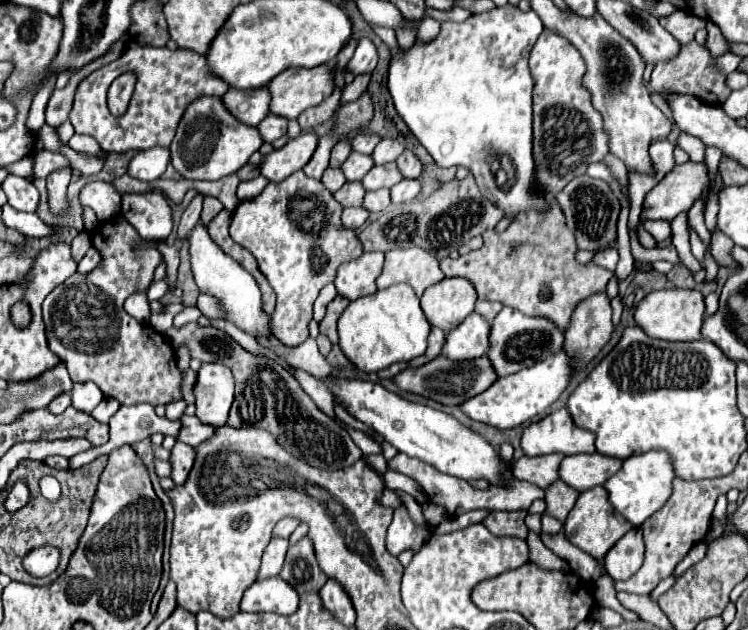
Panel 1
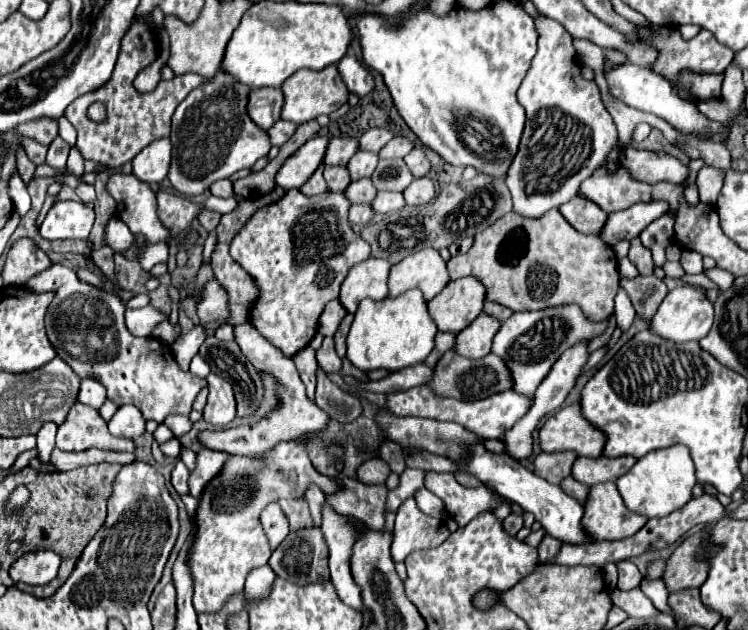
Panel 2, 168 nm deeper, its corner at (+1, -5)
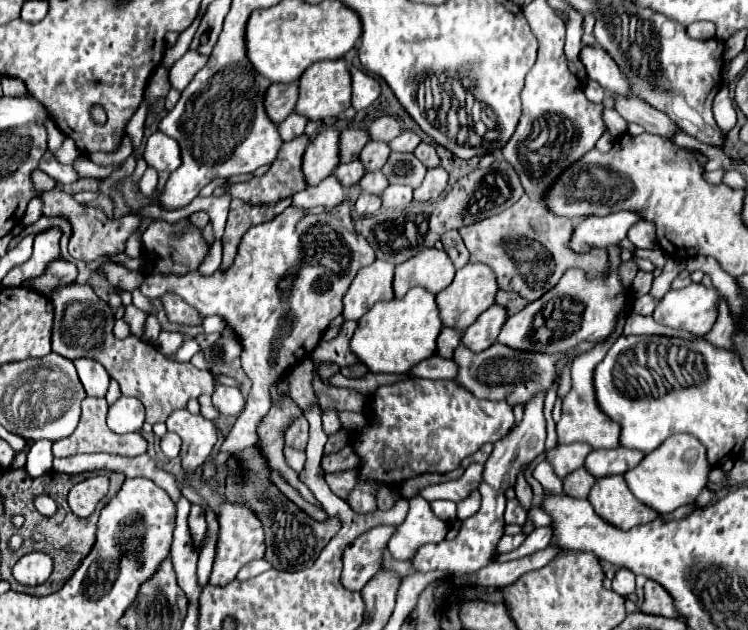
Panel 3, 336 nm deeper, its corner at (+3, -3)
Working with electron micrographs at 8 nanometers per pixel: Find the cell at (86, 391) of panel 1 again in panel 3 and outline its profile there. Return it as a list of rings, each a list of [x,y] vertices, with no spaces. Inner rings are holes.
[[[88,357],[78,359],[74,365],[76,365],[78,377],[86,389],[86,395],[88,397],[104,397],[108,391],[108,383],[110,383],[106,369],[98,361],[88,359]]]

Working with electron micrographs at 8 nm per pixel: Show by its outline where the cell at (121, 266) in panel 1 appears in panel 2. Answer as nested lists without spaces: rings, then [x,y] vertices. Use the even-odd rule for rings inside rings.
[[[56,283],[54,299],[46,313],[46,333],[48,339],[60,359],[64,359],[82,379],[94,377],[108,389],[108,399],[112,399],[118,407],[126,403],[134,403],[144,419],[154,419],[156,423],[162,423],[170,413],[182,413],[188,415],[192,411],[192,403],[202,387],[206,387],[206,379],[200,379],[192,375],[190,371],[182,371],[176,363],[172,349],[164,343],[160,343],[154,337],[134,337],[126,325],[124,325],[124,303],[120,297],[96,289],[96,287],[74,287],[74,283]]]

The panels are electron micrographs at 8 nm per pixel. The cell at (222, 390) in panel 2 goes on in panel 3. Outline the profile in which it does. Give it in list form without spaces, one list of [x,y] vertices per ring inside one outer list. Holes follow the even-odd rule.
[[[218,385],[212,393],[212,405],[218,409],[220,415],[238,415],[244,409],[244,397],[236,387]]]

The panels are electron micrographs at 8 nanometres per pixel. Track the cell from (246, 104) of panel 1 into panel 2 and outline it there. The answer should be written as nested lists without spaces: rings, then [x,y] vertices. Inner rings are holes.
[[[274,87],[252,89],[248,99],[248,115],[258,127],[268,131],[280,119],[282,105],[284,105],[284,95],[280,89]]]

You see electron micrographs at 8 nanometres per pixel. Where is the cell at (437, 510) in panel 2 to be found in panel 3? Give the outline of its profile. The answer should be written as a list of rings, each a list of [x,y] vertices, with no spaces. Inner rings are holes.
[[[438,499],[438,501],[432,501],[430,503],[434,515],[446,523],[454,523],[456,519],[456,503],[452,501],[444,501],[444,499]]]

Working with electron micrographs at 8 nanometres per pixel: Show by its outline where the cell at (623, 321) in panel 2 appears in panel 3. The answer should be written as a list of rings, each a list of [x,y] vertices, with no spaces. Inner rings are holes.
[[[632,297],[628,307],[624,307],[620,311],[616,329],[610,337],[606,337],[606,341],[594,345],[588,353],[580,355],[578,359],[574,359],[572,363],[572,389],[570,393],[564,397],[564,405],[562,405],[562,417],[556,423],[556,435],[558,435],[558,443],[588,443],[592,449],[614,449],[618,447],[618,425],[614,425],[614,421],[610,421],[602,411],[598,411],[598,403],[594,401],[594,387],[592,387],[592,375],[594,375],[594,367],[604,359],[604,355],[608,353],[608,349],[616,343],[616,339],[622,335],[624,323],[630,315],[632,309]]]

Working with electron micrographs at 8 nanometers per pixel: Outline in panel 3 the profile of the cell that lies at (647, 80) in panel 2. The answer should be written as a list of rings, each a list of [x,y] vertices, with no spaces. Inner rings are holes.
[[[600,45],[582,47],[580,61],[584,63],[588,77],[594,79],[594,81],[598,81],[604,87],[606,93],[610,93],[610,95],[622,95],[622,97],[630,97],[632,95],[630,81],[618,69],[616,61],[612,61],[612,57]]]

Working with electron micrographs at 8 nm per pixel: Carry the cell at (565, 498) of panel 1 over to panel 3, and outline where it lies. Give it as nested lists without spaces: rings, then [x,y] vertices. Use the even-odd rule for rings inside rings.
[[[580,467],[574,473],[570,473],[570,475],[564,477],[562,487],[564,487],[566,495],[588,495],[590,487],[594,485],[594,481],[596,479],[584,467]]]

